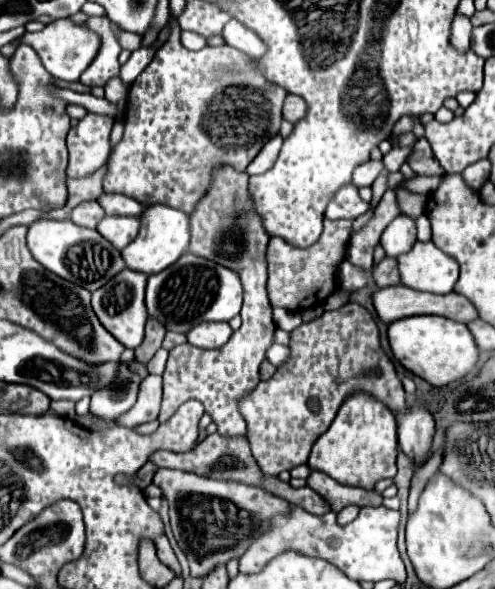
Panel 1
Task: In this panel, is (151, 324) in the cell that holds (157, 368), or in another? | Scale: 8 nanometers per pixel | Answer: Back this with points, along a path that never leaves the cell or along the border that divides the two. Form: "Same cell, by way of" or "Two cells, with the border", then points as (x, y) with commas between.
Two cells, with the border (147, 364), (148, 361), (150, 361), (150, 359), (156, 354), (156, 351), (159, 351), (162, 348)

